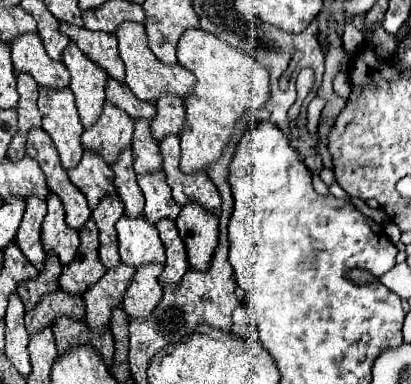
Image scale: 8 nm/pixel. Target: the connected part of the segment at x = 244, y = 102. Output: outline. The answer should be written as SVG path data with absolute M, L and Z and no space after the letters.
M189 28L177 46L177 60L179 64L193 72L197 76L197 86L191 92L189 98L185 98L185 108L187 108L187 116L185 116L185 126L181 132L181 170L185 174L195 174L195 172L203 172L207 170L213 162L217 162L235 130L235 122L251 110L259 110L267 100L269 100L269 72L265 68L261 68L247 52L229 46L227 42L219 40L213 34L207 34L199 28Z

